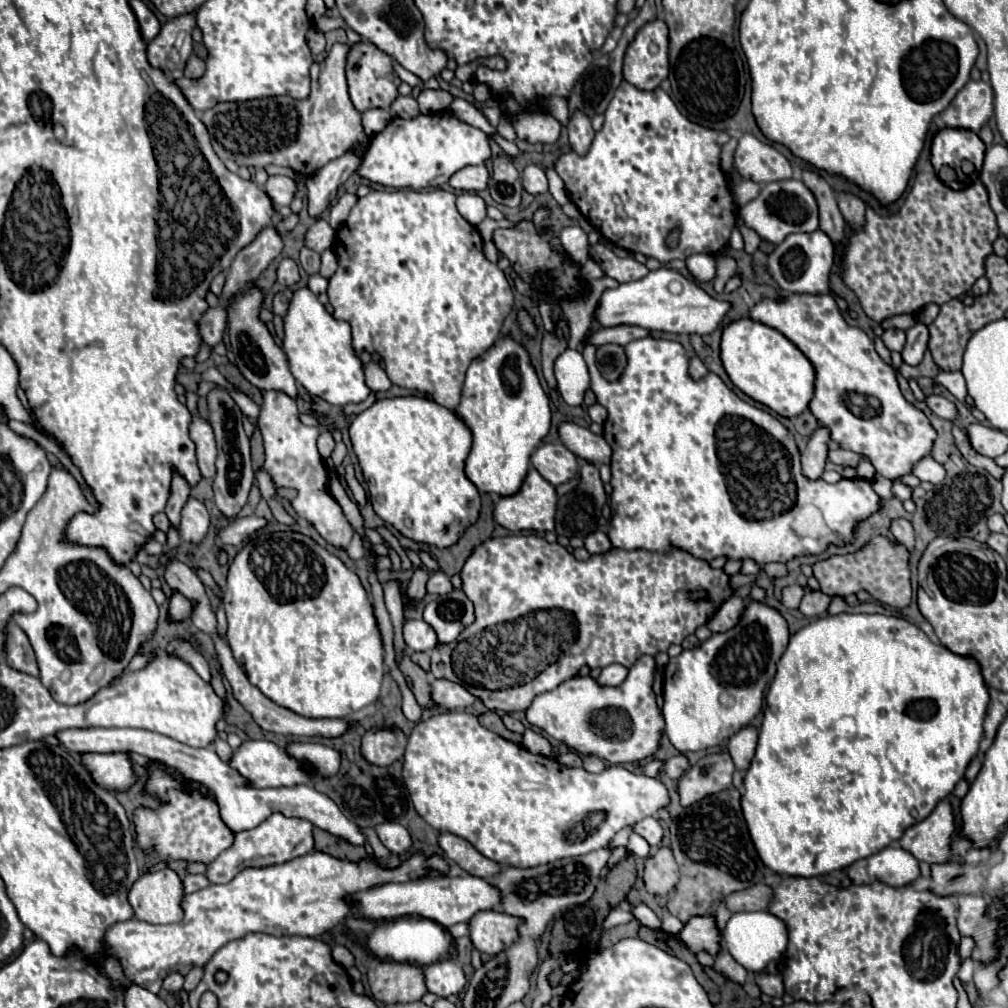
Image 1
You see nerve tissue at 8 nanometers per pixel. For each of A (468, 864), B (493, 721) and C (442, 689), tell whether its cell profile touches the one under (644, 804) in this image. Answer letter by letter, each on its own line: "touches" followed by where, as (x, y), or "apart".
A: touches (473, 846)
B: touches (496, 732)
C: touches (452, 710)

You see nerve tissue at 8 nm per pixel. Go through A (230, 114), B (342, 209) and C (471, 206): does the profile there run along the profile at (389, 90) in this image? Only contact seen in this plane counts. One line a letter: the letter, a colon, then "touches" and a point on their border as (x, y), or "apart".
A: touches (347, 83)
B: apart
C: apart

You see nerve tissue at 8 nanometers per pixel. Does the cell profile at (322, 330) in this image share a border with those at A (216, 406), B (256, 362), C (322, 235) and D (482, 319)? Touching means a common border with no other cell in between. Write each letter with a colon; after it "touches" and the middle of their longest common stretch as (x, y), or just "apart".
A: apart
B: touches (289, 367)
C: apart
D: touches (351, 332)

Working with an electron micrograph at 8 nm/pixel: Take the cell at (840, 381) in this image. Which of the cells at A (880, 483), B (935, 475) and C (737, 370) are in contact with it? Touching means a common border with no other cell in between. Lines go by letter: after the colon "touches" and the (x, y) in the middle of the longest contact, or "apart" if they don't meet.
A: touches (883, 475)
B: touches (916, 461)
C: touches (798, 350)

